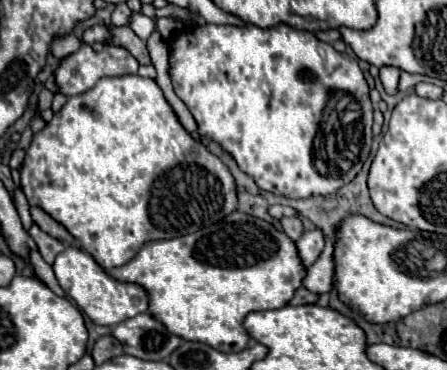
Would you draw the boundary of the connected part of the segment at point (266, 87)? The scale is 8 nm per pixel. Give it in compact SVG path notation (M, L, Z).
M201 24L201 26L193 26L193 28L183 28L169 42L169 76L173 82L175 94L185 102L185 106L193 114L193 118L197 122L197 132L203 138L217 142L225 152L229 152L235 158L241 172L249 174L255 180L255 184L265 192L273 192L277 196L283 194L289 198L309 198L309 196L317 196L317 194L321 194L321 196L333 194L357 176L357 172L361 170L363 162L369 156L371 140L373 140L373 134L371 134L373 106L369 100L369 86L363 78L363 72L355 58L351 58L349 54L337 52L331 44L321 42L313 32L299 30L289 24L277 24L271 28L259 28L253 24L241 24L241 26Z

